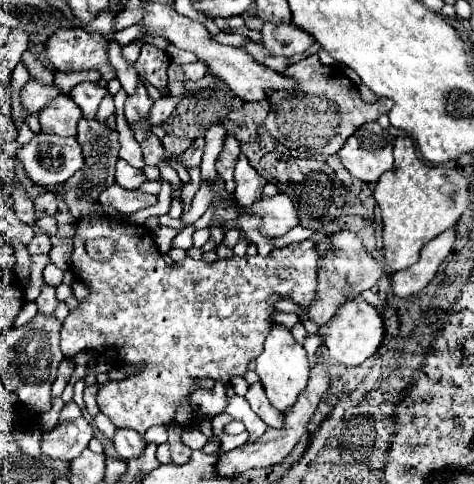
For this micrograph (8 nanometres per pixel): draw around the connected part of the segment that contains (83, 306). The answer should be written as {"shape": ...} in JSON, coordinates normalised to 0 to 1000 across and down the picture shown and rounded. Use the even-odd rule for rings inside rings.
{"shape":[[[179,448],[179,452],[167,452],[162,465],[158,465],[158,510],[154,510],[154,523],[150,523],[150,556],[154,564],[162,564],[162,576],[188,593],[188,610],[179,618],[167,622],[167,634],[146,643],[141,659],[133,663],[133,676],[129,676],[129,725],[137,738],[154,738],[162,725],[171,725],[175,717],[179,721],[196,721],[196,725],[209,725],[209,729],[238,729],[238,733],[222,733],[226,742],[264,742],[264,746],[293,746],[293,750],[306,750],[306,762],[285,775],[285,779],[272,779],[272,783],[259,783],[259,787],[247,787],[247,791],[226,791],[213,800],[209,816],[205,816],[205,837],[209,845],[247,878],[247,882],[276,882],[285,886],[289,895],[306,895],[314,882],[323,878],[352,878],[365,870],[365,853],[373,849],[373,841],[416,804],[411,795],[411,779],[441,779],[449,787],[470,787],[475,795],[483,795],[487,779],[492,775],[517,775],[521,767],[521,754],[530,742],[546,738],[546,729],[555,725],[555,705],[563,696],[563,688],[572,684],[572,651],[580,647],[576,643],[576,626],[584,618],[597,618],[597,614],[614,614],[622,626],[631,626],[639,634],[639,643],[648,647],[648,630],[665,618],[665,589],[669,589],[669,539],[673,539],[673,527],[665,523],[665,498],[660,494],[643,494],[635,502],[614,502],[605,506],[601,514],[580,514],[572,519],[568,531],[487,531],[487,535],[475,535],[475,539],[454,539],[454,543],[432,543],[428,535],[411,539],[411,535],[399,535],[390,531],[390,539],[373,543],[369,552],[357,552],[348,539],[344,539],[344,527],[335,523],[335,514],[327,510],[327,498],[319,490],[319,477],[302,473],[302,465],[281,465],[264,452],[243,452],[243,448]],[[209,490],[230,490],[243,498],[243,523],[230,539],[213,543],[213,539],[196,539],[184,519],[179,519],[179,498],[188,494],[209,494]]]}

